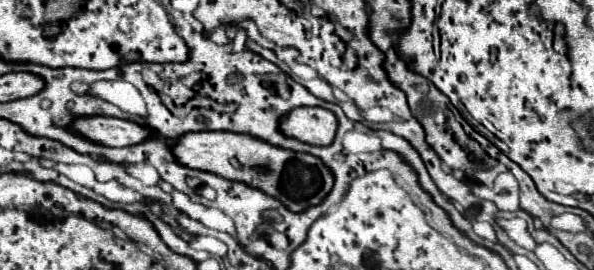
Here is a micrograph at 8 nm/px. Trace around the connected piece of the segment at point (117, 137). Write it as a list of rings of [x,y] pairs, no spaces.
[[[95,115],[95,117],[85,117],[75,121],[75,129],[95,141],[103,143],[107,147],[129,147],[147,141],[155,131],[151,127],[143,127],[133,121],[125,119],[115,119],[115,117],[105,117],[105,115]]]

